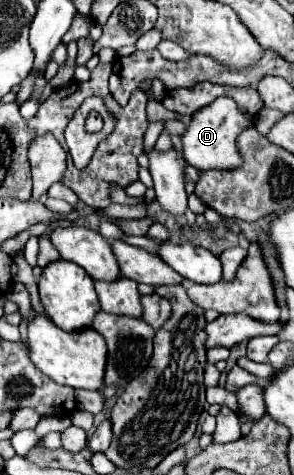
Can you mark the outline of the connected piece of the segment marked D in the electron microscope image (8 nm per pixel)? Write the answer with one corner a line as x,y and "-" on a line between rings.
218,97
218,101
198,109
182,133
182,155
186,163
198,171
230,167
236,169
240,165
240,157
234,141
238,137
238,131
242,131
246,125
250,125
250,121
238,111
236,103
230,97

